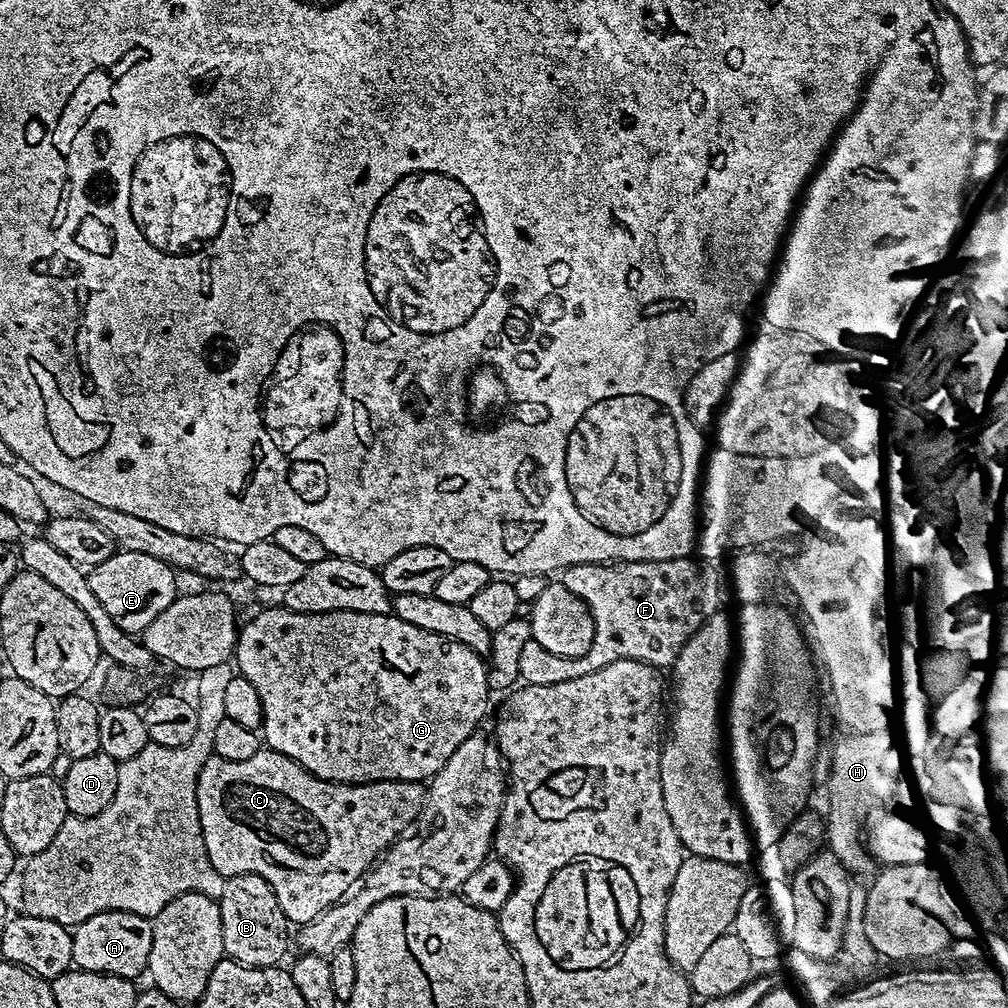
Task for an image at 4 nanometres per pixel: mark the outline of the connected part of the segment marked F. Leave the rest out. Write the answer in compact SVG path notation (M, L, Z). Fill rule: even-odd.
M683 556L673 560L614 560L602 564L572 564L563 569L562 583L570 594L574 594L590 610L594 620L594 642L590 642L590 650L586 654L574 658L562 658L558 654L550 654L538 646L538 642L530 639L522 646L522 654L518 657L518 674L525 685L554 686L558 682L570 682L570 678L582 678L582 674L590 674L594 670L602 670L602 666L610 666L610 662L619 660L641 660L653 664L655 668L668 670L675 665L682 646L703 625L710 614L717 611L722 597L722 588L712 577L708 568L703 568L696 558Z

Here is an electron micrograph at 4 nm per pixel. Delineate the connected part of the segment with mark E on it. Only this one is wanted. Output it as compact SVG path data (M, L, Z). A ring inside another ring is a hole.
M121 550L87 573L94 598L102 602L106 614L114 618L116 625L129 634L143 634L146 626L150 626L150 622L154 622L154 618L158 618L166 606L175 602L178 595L176 575L176 568L150 554Z

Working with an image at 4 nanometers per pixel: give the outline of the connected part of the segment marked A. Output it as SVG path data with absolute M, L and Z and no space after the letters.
M103 912L75 925L72 934L72 963L81 972L97 972L135 981L148 970L152 945L152 920L133 912Z

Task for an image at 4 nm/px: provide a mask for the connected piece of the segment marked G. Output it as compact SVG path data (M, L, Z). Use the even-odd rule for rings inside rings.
M283 606L277 608L268 608L257 611L257 614L252 619L249 619L243 627L239 629L236 637L236 650L234 653L234 664L238 669L239 675L246 678L246 682L250 682L250 686L254 686L254 690L258 692L258 698L262 702L262 740L271 751L282 754L286 758L290 758L294 762L298 762L298 766L305 768L309 774L316 776L319 780L332 780L335 784L372 784L376 780L414 780L417 782L427 781L435 772L442 770L442 766L446 766L446 762L450 758L450 754L454 754L454 750L458 750L458 746L462 746L462 742L466 742L466 738L477 735L480 724L480 719L484 716L484 711L488 708L488 695L490 689L488 686L488 669L486 660L483 655L479 656L474 649L471 648L471 643L454 640L450 636L443 636L441 632L431 632L425 628L414 626L410 622L402 622L398 617L391 614L383 616L382 614L362 614L361 612L323 612L322 614L302 614L295 612Z

